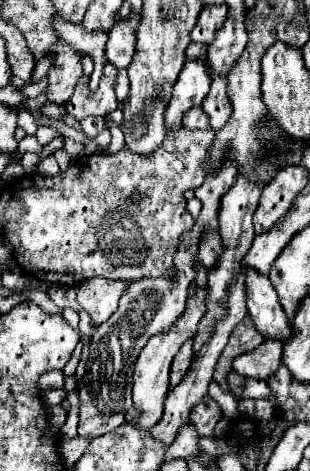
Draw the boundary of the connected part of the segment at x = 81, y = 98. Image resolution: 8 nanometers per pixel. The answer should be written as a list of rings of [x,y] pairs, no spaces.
[[[107,63],[103,69],[103,75],[101,75],[99,89],[93,95],[89,91],[88,83],[83,85],[84,76],[82,76],[66,107],[67,112],[79,122],[83,117],[89,117],[89,115],[103,117],[103,115],[115,111],[117,109],[117,97],[115,97],[117,75],[119,75],[119,69],[115,69],[113,65]]]

